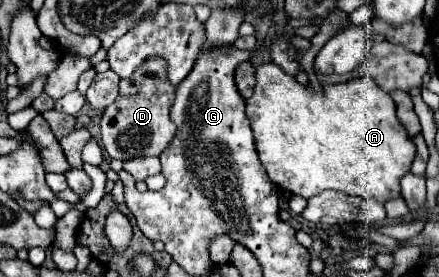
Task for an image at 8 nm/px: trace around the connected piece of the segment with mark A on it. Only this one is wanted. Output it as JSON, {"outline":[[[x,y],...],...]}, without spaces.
{"outline":[[[273,63],[257,67],[257,85],[253,97],[247,101],[247,119],[251,121],[255,149],[269,179],[293,195],[305,199],[319,191],[333,189],[347,195],[357,195],[367,201],[385,203],[401,197],[399,181],[411,171],[411,163],[417,155],[413,137],[399,123],[395,115],[393,99],[383,93],[373,79],[361,77],[347,83],[339,83],[315,93],[311,87],[303,87]]]}

